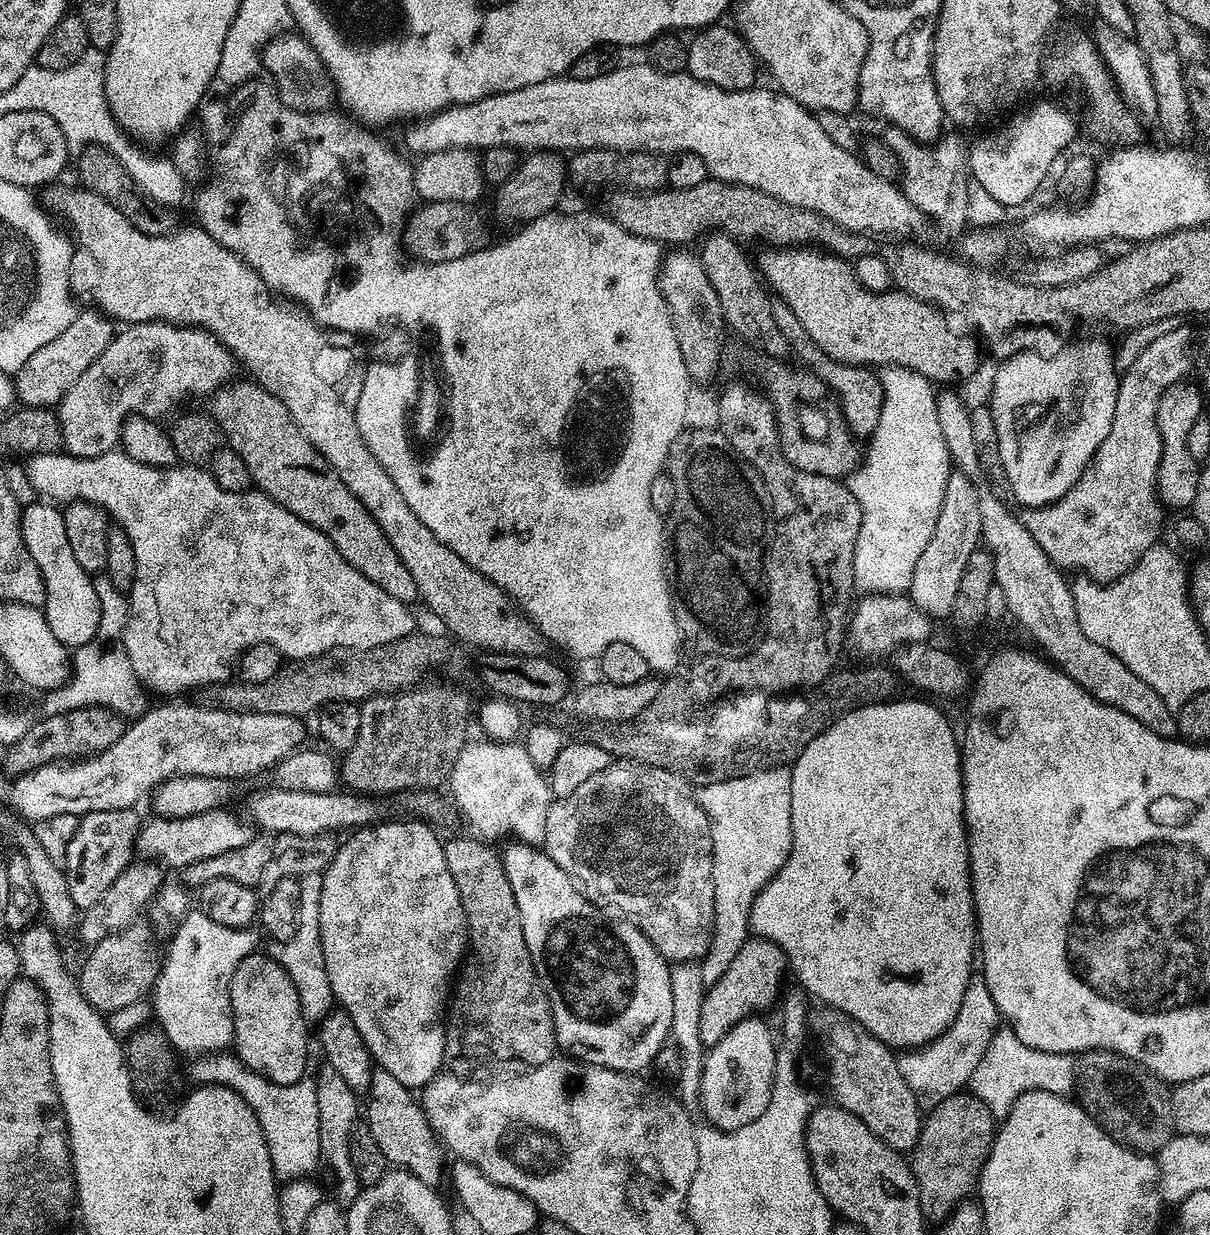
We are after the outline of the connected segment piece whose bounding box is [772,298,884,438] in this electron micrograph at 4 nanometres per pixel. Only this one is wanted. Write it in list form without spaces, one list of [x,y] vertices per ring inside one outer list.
[[[773,299],[772,309],[774,310],[774,323],[778,325],[778,330],[782,330],[782,338],[786,338],[789,349],[794,353],[794,356],[796,352],[798,359],[805,360],[805,362],[800,362],[807,365],[811,372],[828,387],[829,393],[840,404],[849,430],[857,438],[871,437],[872,431],[878,426],[878,418],[882,418],[884,391],[879,375],[871,367],[843,364],[830,358],[830,354],[823,352],[818,346],[818,342],[814,342],[814,338],[810,338],[810,334],[806,334],[806,326],[802,326],[798,314],[794,314],[794,310],[790,310],[790,306],[786,306],[784,300]]]

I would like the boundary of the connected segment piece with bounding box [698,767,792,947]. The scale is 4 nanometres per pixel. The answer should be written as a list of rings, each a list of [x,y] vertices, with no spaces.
[[[787,767],[770,768],[766,772],[755,772],[749,776],[742,778],[730,778],[726,782],[714,782],[713,784],[703,785],[699,789],[698,799],[702,810],[707,814],[710,822],[710,830],[712,831],[712,857],[714,858],[714,888],[720,888],[720,892],[724,892],[724,896],[728,896],[728,900],[736,900],[736,945],[743,946],[750,937],[750,929],[748,927],[748,919],[750,918],[750,910],[754,898],[761,892],[767,884],[778,874],[778,870],[782,870],[782,866],[788,861],[788,856],[792,852],[792,827],[790,826],[790,782],[792,781],[791,771]]]

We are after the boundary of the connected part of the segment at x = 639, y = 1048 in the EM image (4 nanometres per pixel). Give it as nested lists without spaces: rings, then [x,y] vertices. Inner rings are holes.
[[[512,842],[508,849],[503,849],[502,859],[506,878],[510,878],[510,890],[514,890],[514,898],[518,902],[518,914],[522,918],[522,934],[526,938],[526,946],[532,955],[532,961],[536,967],[538,978],[548,995],[548,1001],[552,1007],[552,1017],[556,1023],[556,1042],[561,1053],[567,1054],[571,1059],[581,1062],[591,1062],[609,1068],[615,1072],[643,1073],[644,1067],[651,1065],[656,1055],[669,1039],[672,1025],[676,1019],[674,1003],[671,997],[671,974],[669,961],[661,956],[660,951],[654,947],[629,920],[619,919],[609,914],[605,909],[596,907],[585,898],[575,880],[571,880],[558,866],[548,857],[548,853],[531,844]]]

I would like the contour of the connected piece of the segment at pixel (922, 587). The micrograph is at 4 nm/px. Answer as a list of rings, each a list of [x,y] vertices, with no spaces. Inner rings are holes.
[[[959,470],[953,471],[946,482],[946,494],[942,494],[934,534],[930,534],[930,542],[926,542],[926,550],[922,550],[918,566],[914,566],[914,574],[908,577],[907,595],[928,616],[947,617],[958,598],[962,570],[966,570],[966,561],[982,540],[982,518],[978,518],[979,497],[980,492],[974,481]]]

